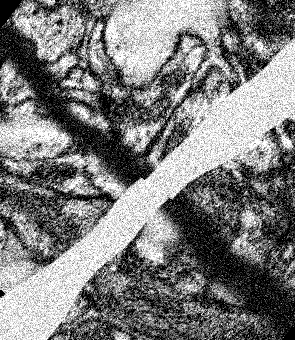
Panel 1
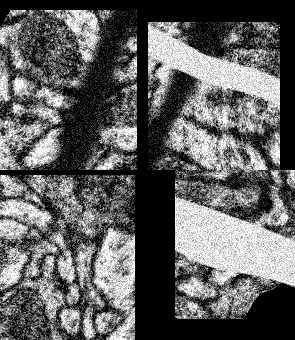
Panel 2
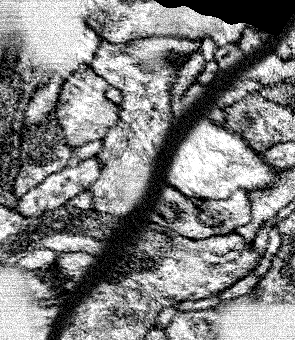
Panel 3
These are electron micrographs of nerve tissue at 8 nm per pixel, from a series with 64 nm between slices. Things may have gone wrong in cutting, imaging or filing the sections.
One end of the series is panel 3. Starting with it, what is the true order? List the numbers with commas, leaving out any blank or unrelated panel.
3, 1, 2

